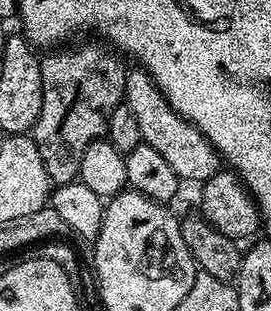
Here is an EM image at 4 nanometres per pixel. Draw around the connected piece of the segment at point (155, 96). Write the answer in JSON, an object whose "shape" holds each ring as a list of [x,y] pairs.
{"shape":[[[142,68],[128,69],[123,102],[141,127],[143,145],[154,148],[169,163],[169,168],[177,172],[184,183],[202,184],[212,178],[221,169],[221,159],[213,144],[193,124],[185,121],[177,111],[165,100],[165,96],[157,88],[157,84],[147,71]]]}

